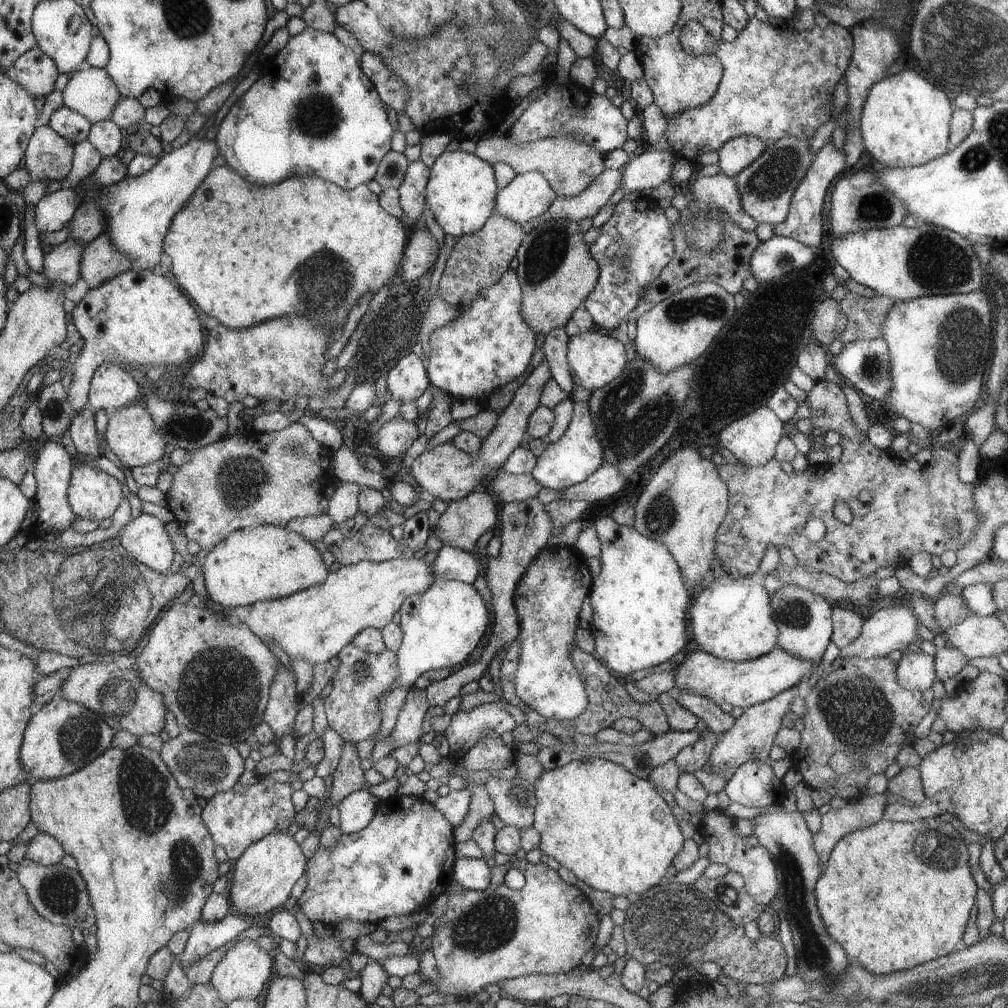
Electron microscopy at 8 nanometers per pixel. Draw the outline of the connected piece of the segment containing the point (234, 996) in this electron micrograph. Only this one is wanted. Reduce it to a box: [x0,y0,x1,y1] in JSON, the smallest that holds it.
[211,940,272,1002]

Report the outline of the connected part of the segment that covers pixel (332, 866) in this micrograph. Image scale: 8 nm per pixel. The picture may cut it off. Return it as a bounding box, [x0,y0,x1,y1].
[297,796,454,927]

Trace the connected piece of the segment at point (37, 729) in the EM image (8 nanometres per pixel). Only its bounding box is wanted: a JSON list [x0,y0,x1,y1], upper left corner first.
[20,700,115,780]

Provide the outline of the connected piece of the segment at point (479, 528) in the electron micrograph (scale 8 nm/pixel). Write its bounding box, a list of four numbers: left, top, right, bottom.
[433,489,498,552]

